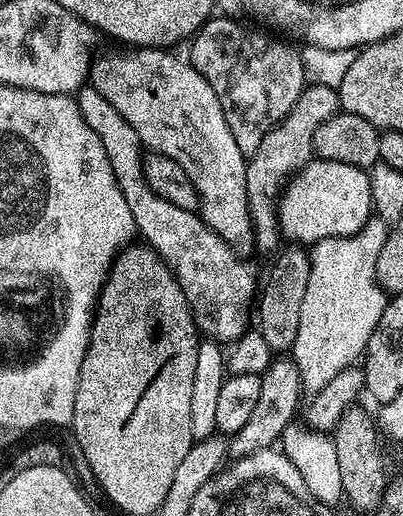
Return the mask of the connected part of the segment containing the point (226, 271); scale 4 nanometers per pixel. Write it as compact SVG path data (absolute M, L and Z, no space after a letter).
M83 87L78 90L76 100L80 115L84 115L84 123L88 123L88 127L96 131L100 143L104 143L118 186L128 202L128 211L132 211L137 236L156 250L169 269L173 269L184 291L184 299L190 304L194 324L207 338L219 343L237 341L248 328L246 312L249 309L251 312L256 301L256 281L254 285L249 267L242 262L245 260L227 241L220 239L216 231L208 228L198 213L184 211L184 207L176 207L176 203L168 203L168 199L162 199L152 191L142 166L142 140L136 135L132 123L128 123L128 119L124 119L124 115L120 115L100 91Z

